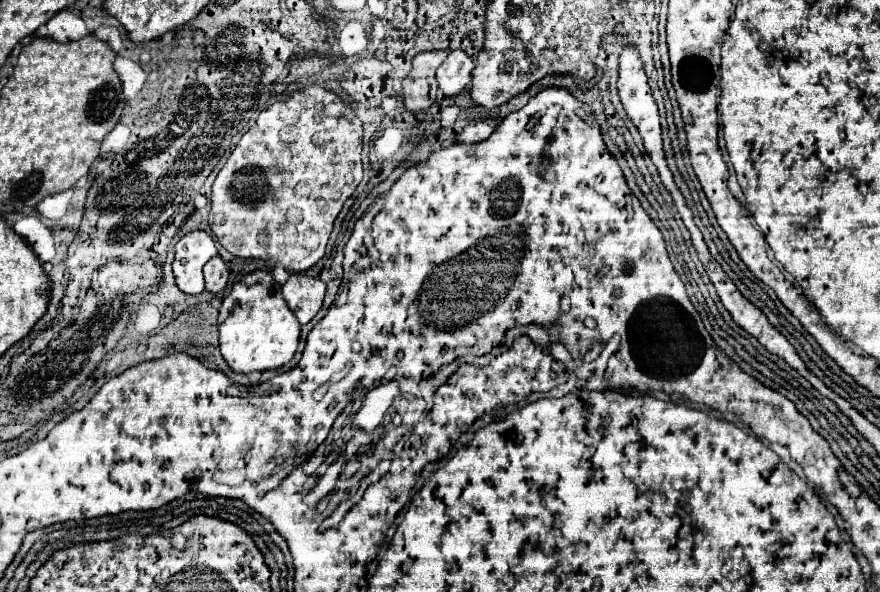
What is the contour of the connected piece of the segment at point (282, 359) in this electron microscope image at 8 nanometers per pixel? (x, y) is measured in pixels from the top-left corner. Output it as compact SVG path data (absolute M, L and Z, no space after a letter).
M260 269L238 279L230 295L224 297L218 315L218 329L222 357L232 371L246 375L286 365L296 353L300 341L300 323L284 301L280 283L276 283L272 273Z

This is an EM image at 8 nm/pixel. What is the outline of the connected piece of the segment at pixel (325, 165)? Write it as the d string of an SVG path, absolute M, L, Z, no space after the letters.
M306 85L288 101L272 103L242 135L216 175L210 209L212 233L234 257L270 261L292 273L310 269L324 257L332 225L342 205L362 181L360 153L362 121L340 95L320 85Z

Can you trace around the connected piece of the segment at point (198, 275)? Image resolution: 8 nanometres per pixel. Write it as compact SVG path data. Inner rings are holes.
M204 231L186 233L174 249L174 279L180 291L186 295L200 295L204 291L202 267L212 255L216 255L216 245Z

